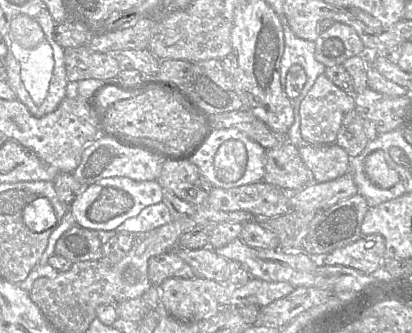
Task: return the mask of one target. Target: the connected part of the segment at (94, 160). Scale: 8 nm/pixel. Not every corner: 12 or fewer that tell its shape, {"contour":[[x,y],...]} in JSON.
{"contour":[[99,135],[73,172],[80,192],[109,177],[157,180],[164,161]]}

